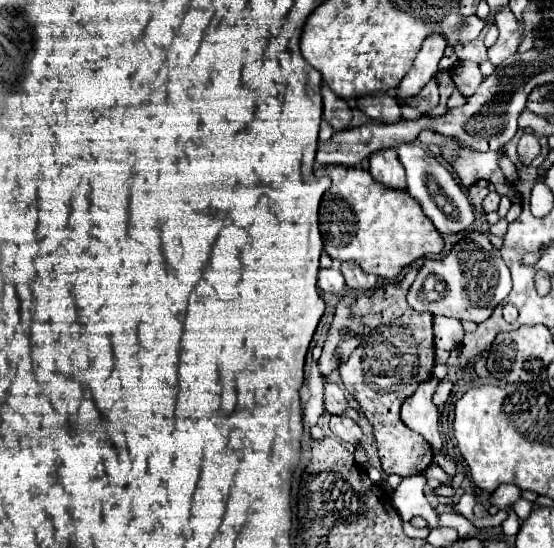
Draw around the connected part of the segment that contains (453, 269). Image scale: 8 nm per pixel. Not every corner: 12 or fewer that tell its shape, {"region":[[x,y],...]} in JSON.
{"region":[[484,234],[424,260],[416,312],[480,324],[508,296],[510,270]]}

